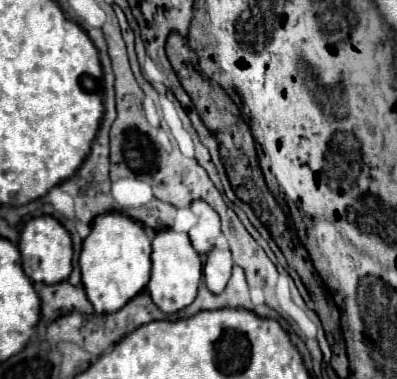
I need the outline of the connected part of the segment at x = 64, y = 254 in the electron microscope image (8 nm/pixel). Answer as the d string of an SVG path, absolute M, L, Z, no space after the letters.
M53 216L31 218L21 230L17 246L23 258L23 270L33 282L57 284L67 280L67 276L71 274L71 258L73 258L71 236Z

